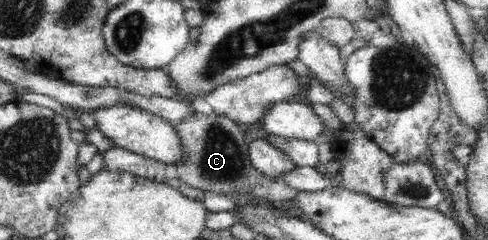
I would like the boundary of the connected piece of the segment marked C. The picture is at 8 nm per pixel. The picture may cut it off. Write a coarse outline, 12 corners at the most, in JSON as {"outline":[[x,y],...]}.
{"outline":[[215,112],[175,126],[180,182],[226,195],[299,193],[252,166],[238,124]]}

